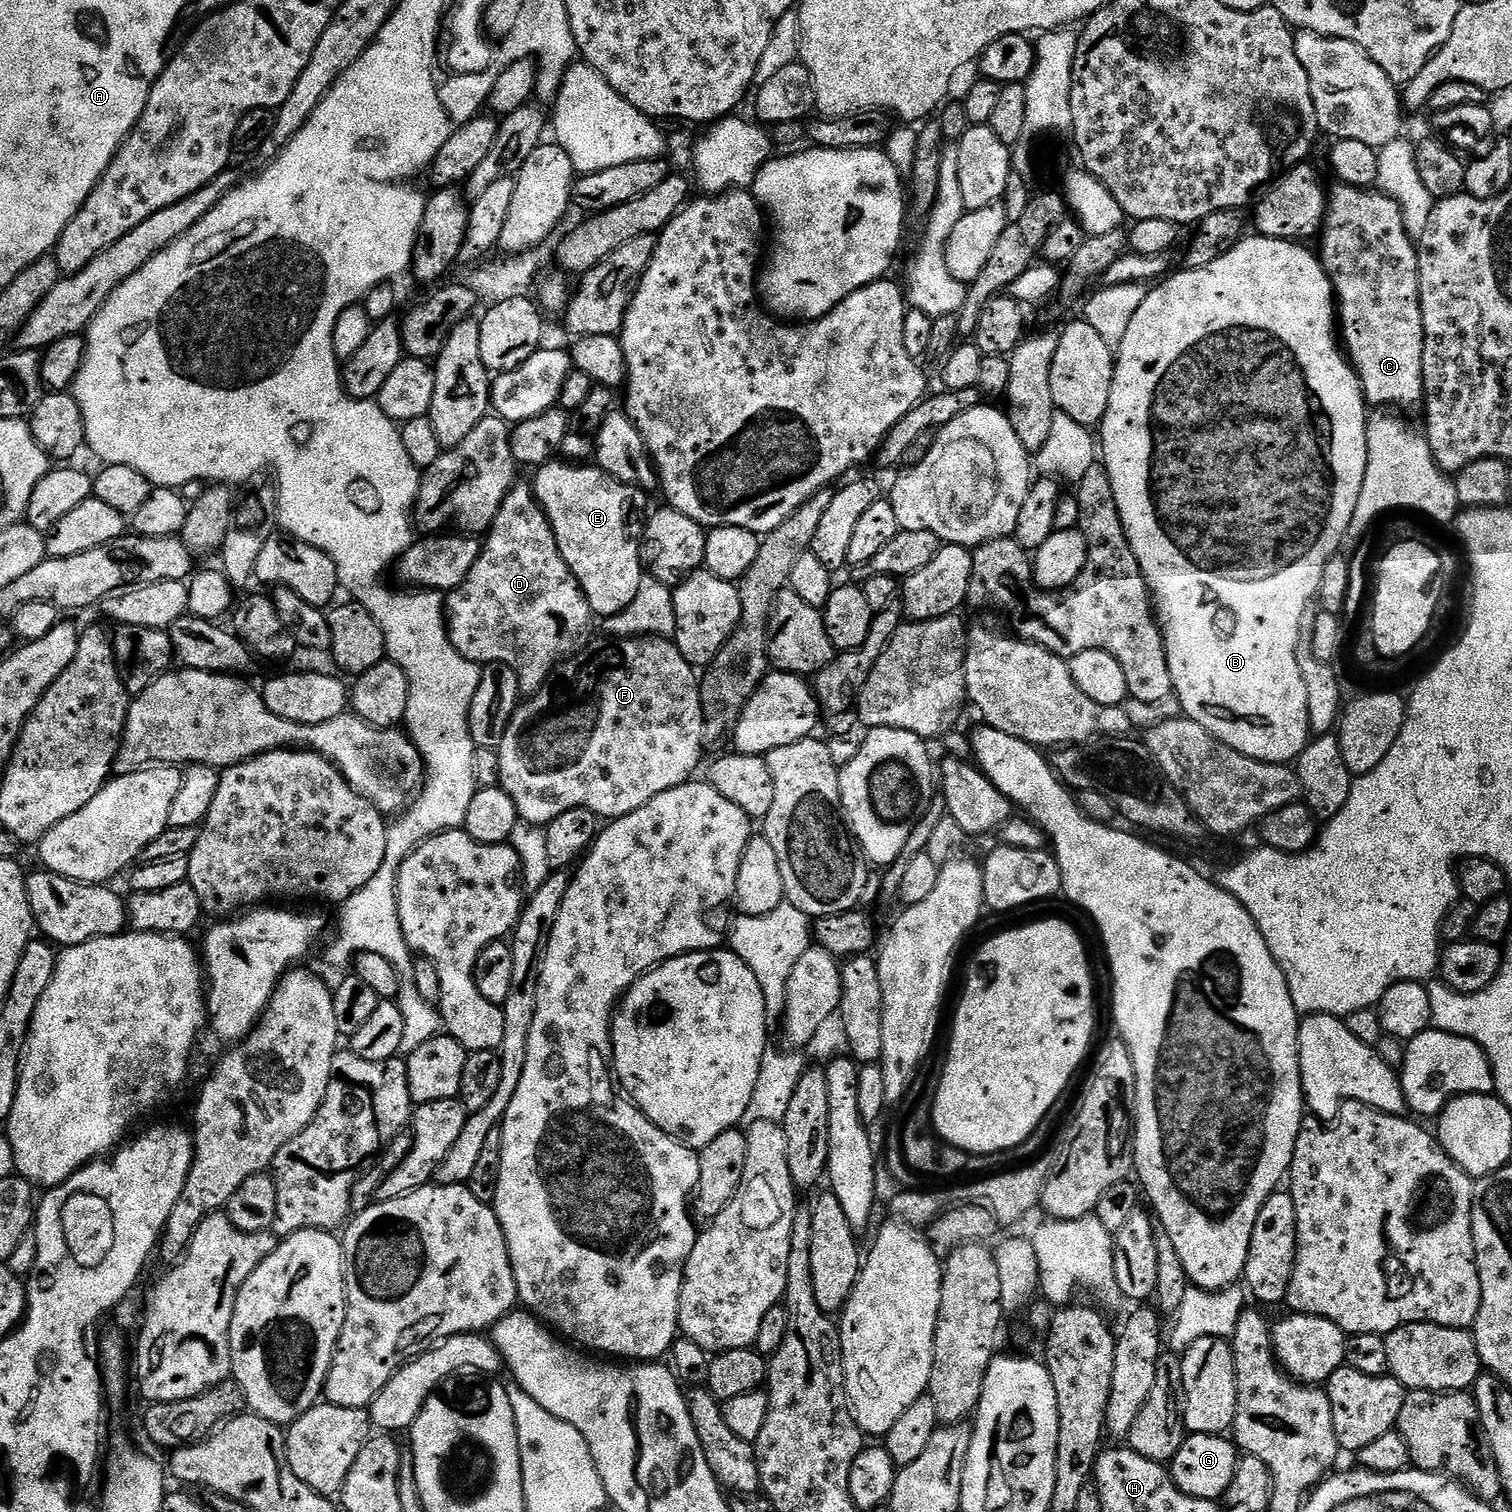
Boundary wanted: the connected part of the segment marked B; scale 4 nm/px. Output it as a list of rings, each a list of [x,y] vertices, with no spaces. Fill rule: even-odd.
[[[1248,234],[1233,248],[1221,254],[1214,262],[1210,262],[1210,266],[1188,268],[1183,270],[1184,272],[1176,270],[1163,282],[1157,283],[1149,291],[1142,306],[1138,306],[1138,314],[1134,314],[1130,326],[1126,329],[1126,338],[1122,338],[1120,347],[1115,353],[1116,369],[1110,390],[1110,406],[1106,406],[1106,414],[1098,428],[1098,440],[1102,445],[1102,463],[1108,469],[1109,480],[1113,484],[1116,509],[1120,511],[1124,532],[1128,535],[1134,558],[1138,558],[1140,572],[1148,584],[1150,599],[1154,605],[1154,615],[1159,623],[1160,632],[1164,635],[1164,649],[1170,666],[1172,690],[1180,700],[1183,715],[1189,720],[1198,722],[1198,726],[1205,728],[1211,736],[1221,740],[1234,751],[1240,752],[1243,756],[1260,760],[1263,764],[1288,764],[1295,761],[1310,742],[1308,711],[1306,710],[1306,685],[1302,682],[1302,673],[1298,670],[1298,658],[1294,658],[1294,646],[1298,646],[1298,630],[1302,610],[1305,609],[1308,602],[1317,599],[1322,574],[1326,570],[1326,562],[1330,562],[1330,558],[1341,551],[1340,543],[1348,536],[1348,527],[1354,518],[1358,498],[1362,494],[1362,482],[1366,478],[1366,458],[1368,457],[1370,416],[1369,413],[1364,413],[1366,401],[1364,392],[1360,388],[1360,379],[1356,377],[1355,368],[1342,355],[1341,349],[1338,347],[1337,337],[1334,335],[1334,325],[1338,320],[1338,312],[1334,307],[1332,283],[1328,281],[1328,276],[1324,273],[1324,266],[1320,262],[1319,255],[1313,249],[1311,252],[1310,249],[1303,248],[1302,245],[1303,243],[1291,240],[1275,240],[1269,236]]]

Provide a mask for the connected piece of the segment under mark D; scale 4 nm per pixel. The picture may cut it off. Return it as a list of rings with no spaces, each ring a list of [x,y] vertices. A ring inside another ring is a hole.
[[[531,483],[512,485],[486,533],[486,539],[474,570],[466,576],[466,582],[447,593],[448,637],[454,650],[475,664],[505,664],[513,668],[518,674],[521,693],[525,697],[535,696],[557,666],[585,651],[583,648],[588,644],[588,631],[592,628],[594,614],[580,589],[578,578],[574,578],[558,550],[554,530],[532,493]]]

